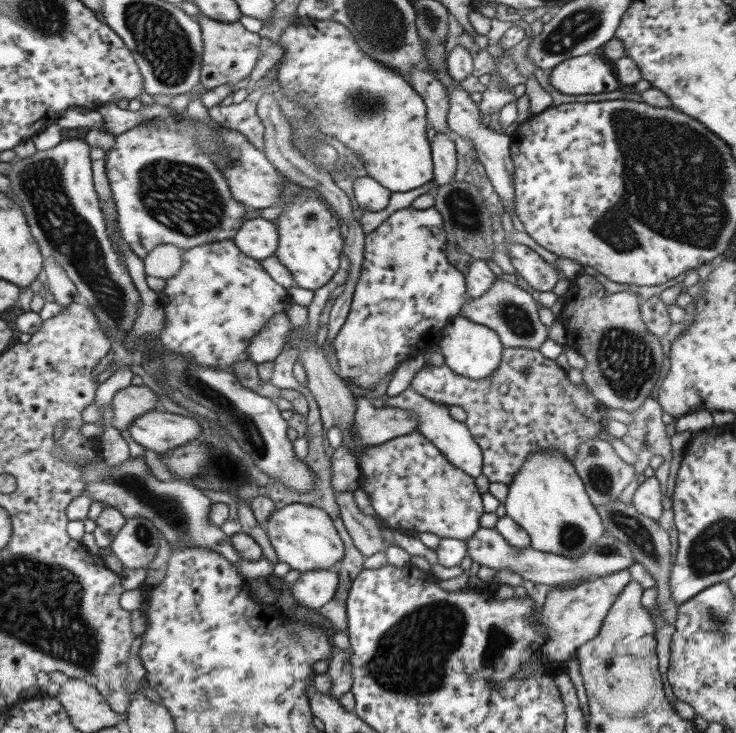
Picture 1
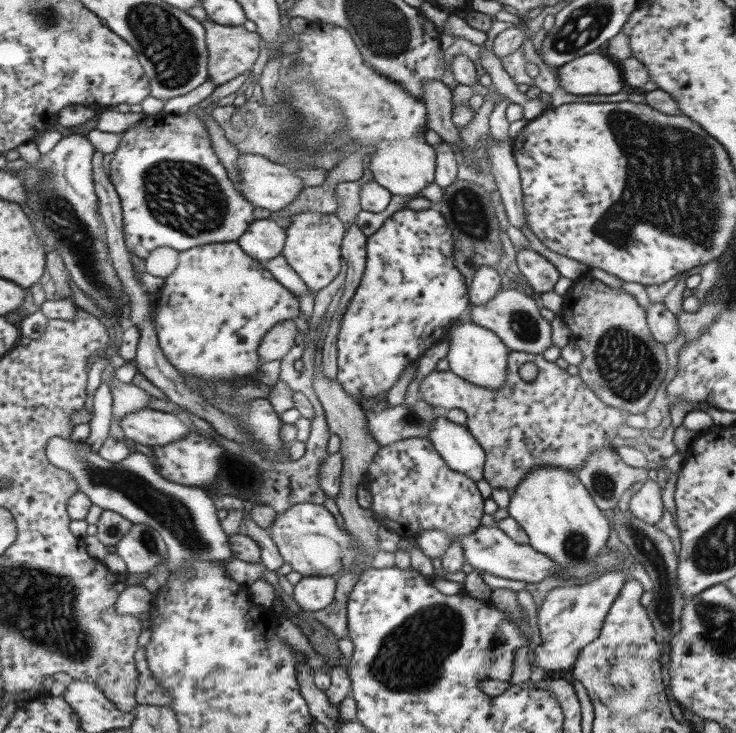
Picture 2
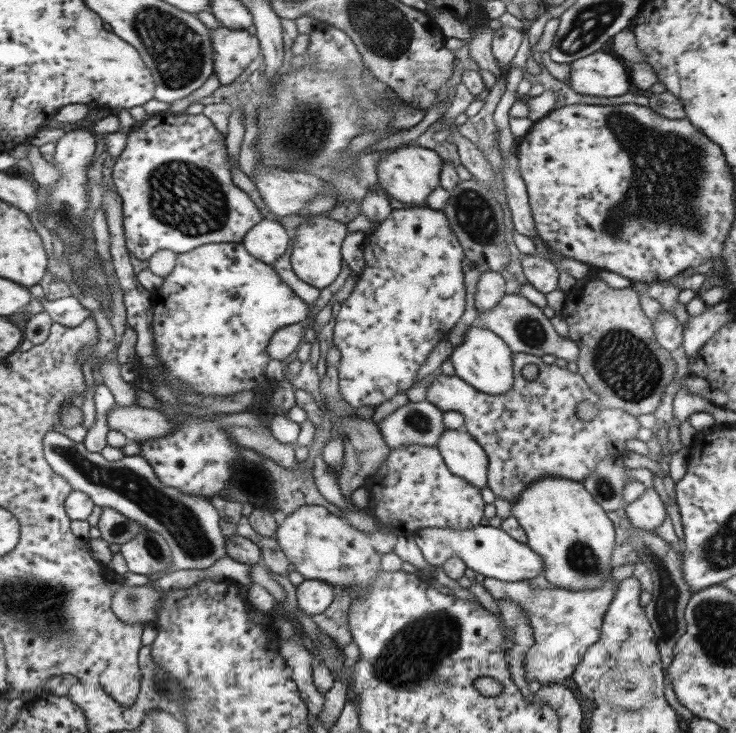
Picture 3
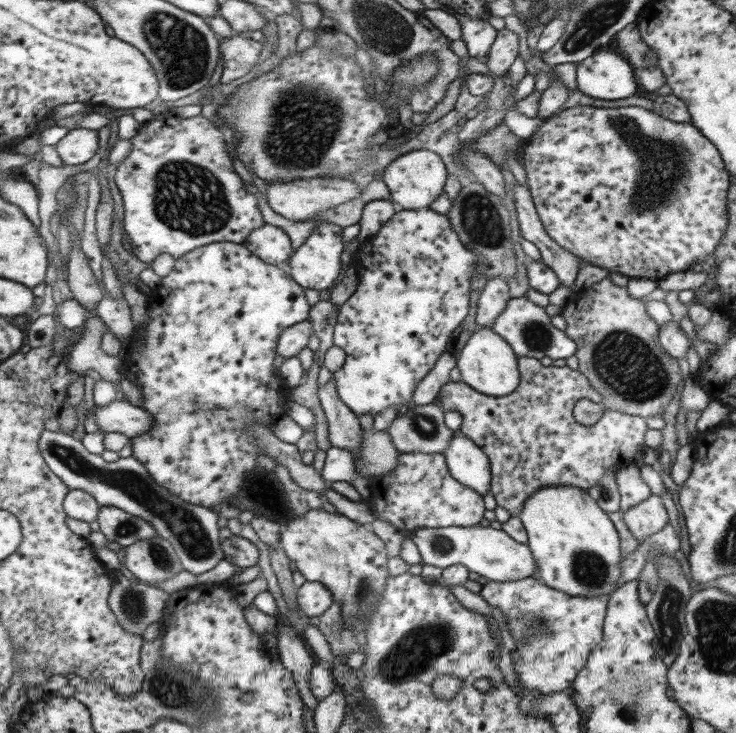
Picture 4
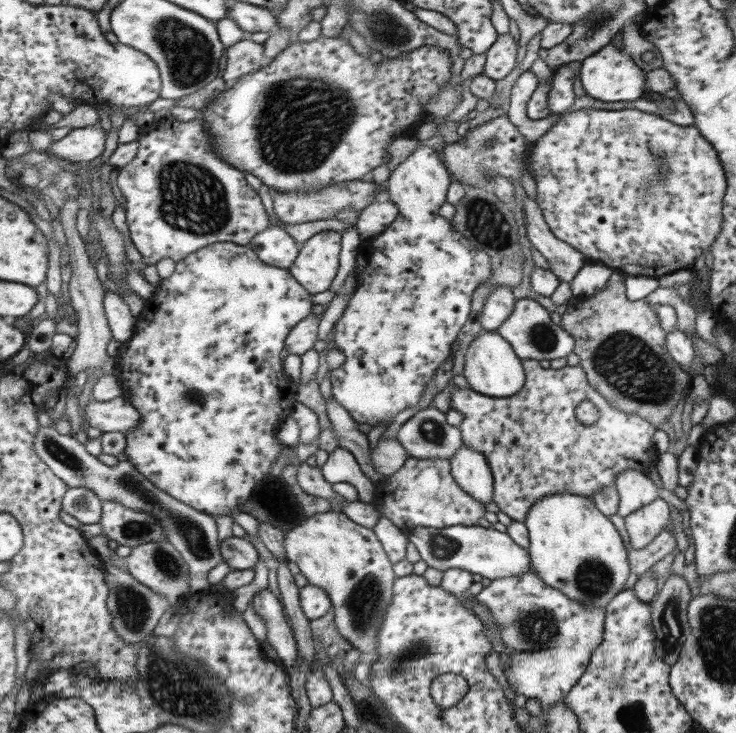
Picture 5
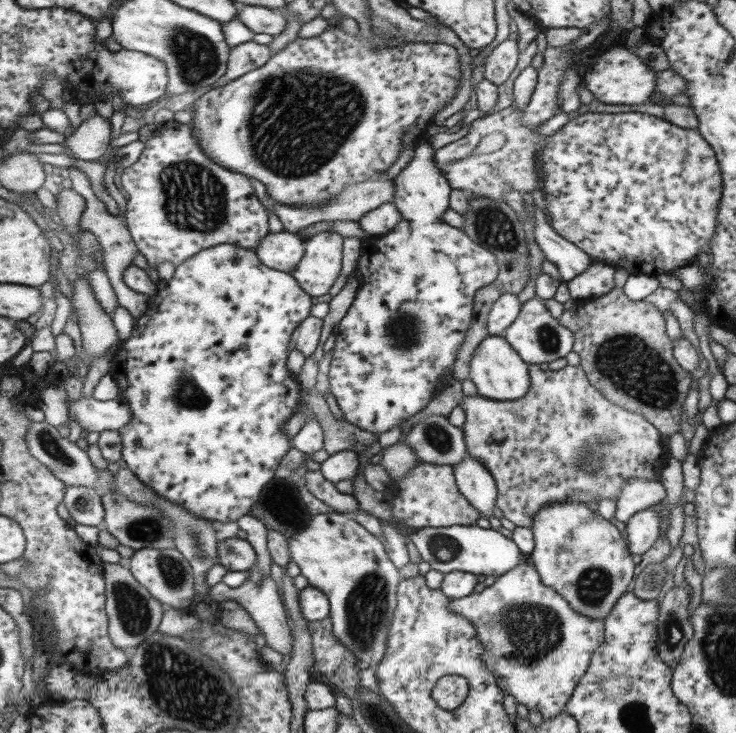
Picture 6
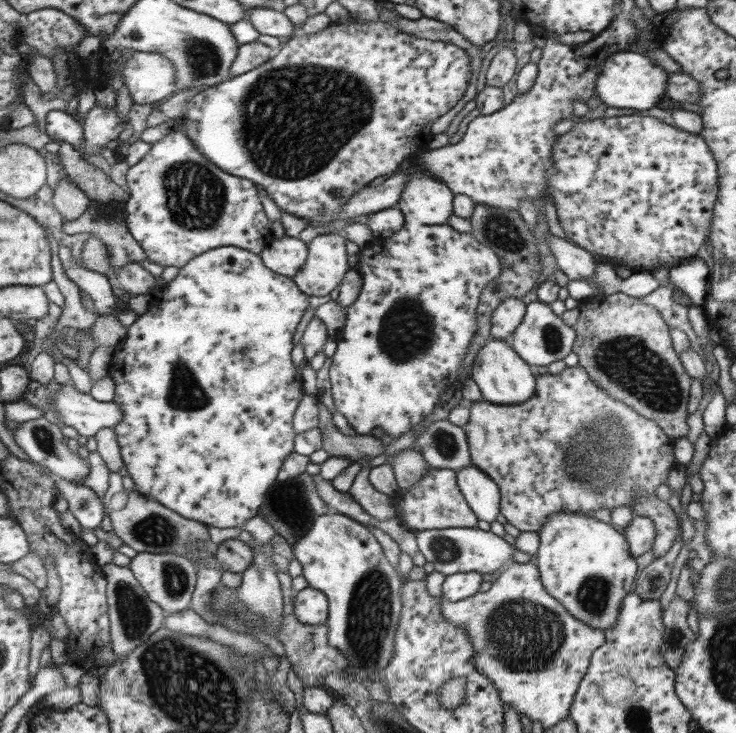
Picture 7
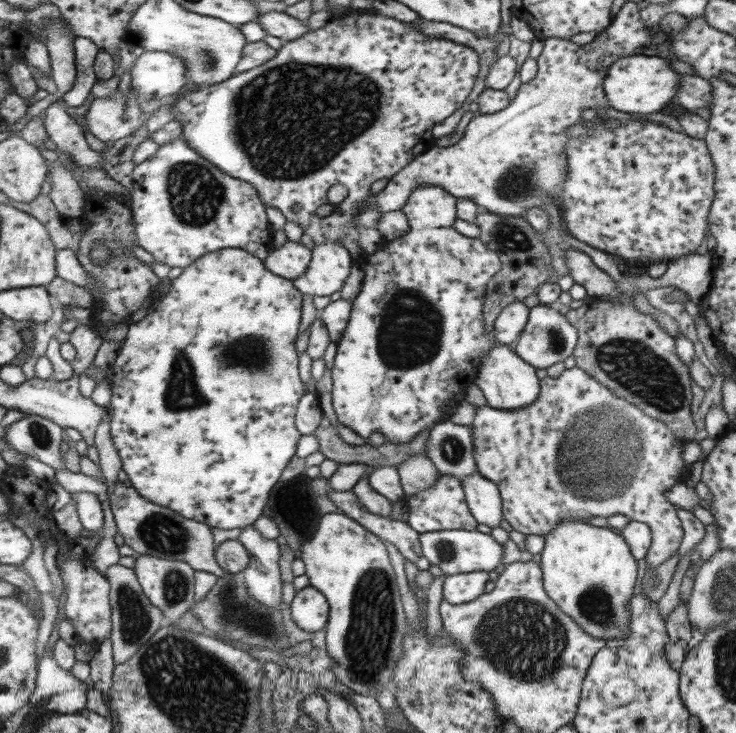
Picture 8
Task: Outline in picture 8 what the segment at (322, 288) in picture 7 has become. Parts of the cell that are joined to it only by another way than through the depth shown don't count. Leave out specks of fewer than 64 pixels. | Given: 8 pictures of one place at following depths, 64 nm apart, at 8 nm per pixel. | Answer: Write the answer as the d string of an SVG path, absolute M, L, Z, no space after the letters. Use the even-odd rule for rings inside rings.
M315 242L310 255L307 270L299 278L292 281L293 286L300 293L311 296L329 296L332 292L339 292L347 274L349 274L349 268L354 263L348 250L345 250L339 242Z

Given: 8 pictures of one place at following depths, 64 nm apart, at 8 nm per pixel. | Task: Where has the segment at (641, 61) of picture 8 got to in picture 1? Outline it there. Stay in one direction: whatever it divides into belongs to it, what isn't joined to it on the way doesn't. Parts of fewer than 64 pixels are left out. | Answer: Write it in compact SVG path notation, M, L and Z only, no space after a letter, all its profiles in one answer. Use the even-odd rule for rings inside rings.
M593 53L559 62L549 72L551 88L568 95L611 92L617 82L610 62Z

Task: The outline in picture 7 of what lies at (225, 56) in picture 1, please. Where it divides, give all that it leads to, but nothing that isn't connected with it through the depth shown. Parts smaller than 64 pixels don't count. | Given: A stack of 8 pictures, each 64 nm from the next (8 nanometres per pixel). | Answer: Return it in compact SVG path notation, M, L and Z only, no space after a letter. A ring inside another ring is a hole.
M251 41L237 46L237 52L231 66L229 66L229 76L236 77L253 67L264 64L265 61L273 58L279 48L271 48L259 41Z

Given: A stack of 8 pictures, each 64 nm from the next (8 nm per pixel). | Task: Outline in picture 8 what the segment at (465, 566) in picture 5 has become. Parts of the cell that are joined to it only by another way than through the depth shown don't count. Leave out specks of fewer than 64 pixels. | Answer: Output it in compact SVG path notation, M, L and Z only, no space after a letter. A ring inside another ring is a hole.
M439 530L418 533L421 553L429 564L438 566L442 574L459 574L478 570L493 570L501 562L503 545L498 544L491 535L477 530Z

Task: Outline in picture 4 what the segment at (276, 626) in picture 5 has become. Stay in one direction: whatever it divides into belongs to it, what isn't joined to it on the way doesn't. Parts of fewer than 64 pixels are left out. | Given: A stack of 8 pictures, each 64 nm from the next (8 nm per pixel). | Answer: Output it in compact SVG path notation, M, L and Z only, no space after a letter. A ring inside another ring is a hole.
M270 590L255 594L252 603L259 612L271 616L277 620L277 631L272 632L275 637L275 654L281 664L292 674L294 685L298 690L298 695L305 707L315 710L317 698L311 694L309 688L309 670L314 663L304 643L300 640L296 630L287 624L280 616L273 597L275 594Z

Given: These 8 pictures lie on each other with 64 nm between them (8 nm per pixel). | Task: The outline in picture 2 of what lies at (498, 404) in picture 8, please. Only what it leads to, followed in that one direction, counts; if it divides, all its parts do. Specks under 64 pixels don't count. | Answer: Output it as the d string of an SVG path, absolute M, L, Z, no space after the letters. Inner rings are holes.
M455 321L449 326L449 332L445 339L449 340L446 359L452 374L483 389L501 389L506 380L505 368L507 368L508 351L495 333L471 322Z

